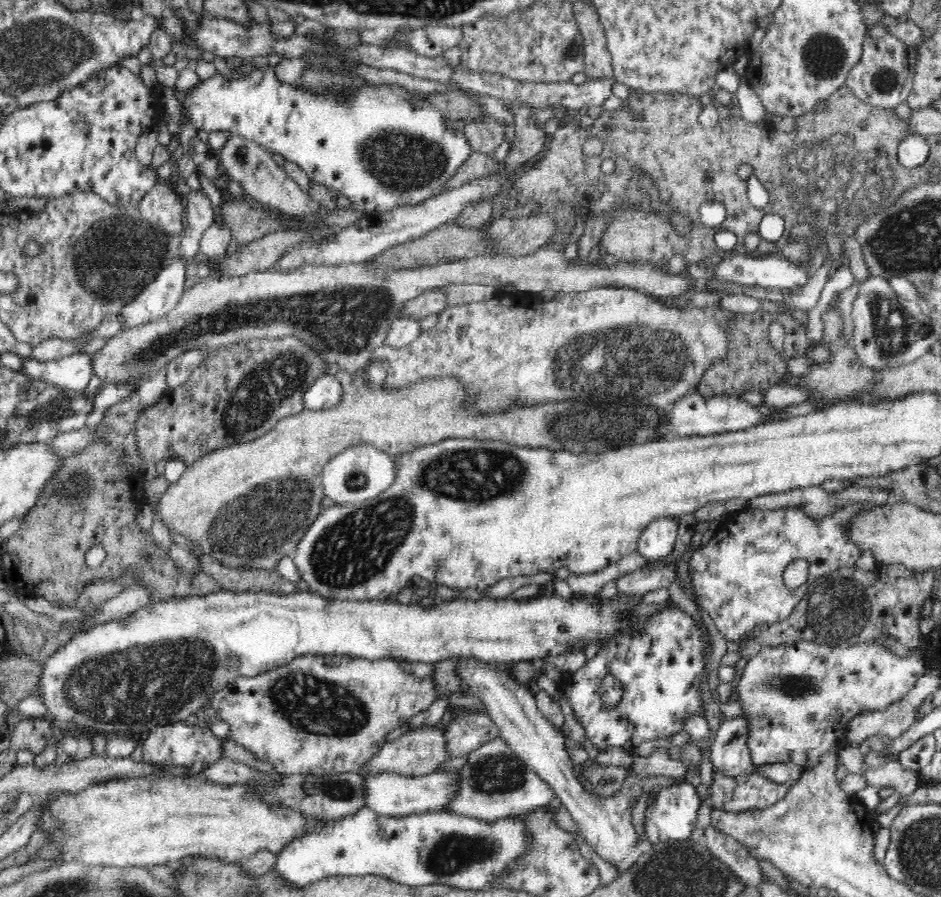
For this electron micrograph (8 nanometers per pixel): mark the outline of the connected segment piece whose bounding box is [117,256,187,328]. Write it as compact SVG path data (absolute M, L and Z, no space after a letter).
M176 256L176 258L168 264L168 267L160 272L154 282L148 284L147 288L144 288L138 296L121 309L117 319L123 322L124 328L137 327L138 325L152 323L157 318L165 316L170 310L173 310L186 290L186 270L187 263L182 261L182 257Z

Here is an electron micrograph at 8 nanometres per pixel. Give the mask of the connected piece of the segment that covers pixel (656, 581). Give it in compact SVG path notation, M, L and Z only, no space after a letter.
M676 567L669 568L639 568L634 572L616 577L618 592L644 593L654 592L668 587L677 574Z

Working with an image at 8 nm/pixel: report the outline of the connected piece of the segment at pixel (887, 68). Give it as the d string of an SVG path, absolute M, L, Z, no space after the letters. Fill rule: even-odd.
M874 25L868 29L863 42L863 52L856 66L848 74L845 88L862 103L882 110L893 111L898 104L906 102L913 87L913 79L918 64L918 47L898 40L887 30L888 26Z

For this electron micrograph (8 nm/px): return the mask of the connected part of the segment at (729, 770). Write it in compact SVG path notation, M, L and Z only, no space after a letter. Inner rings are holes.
M735 717L721 722L709 750L713 771L723 776L757 772L747 742L747 720Z

